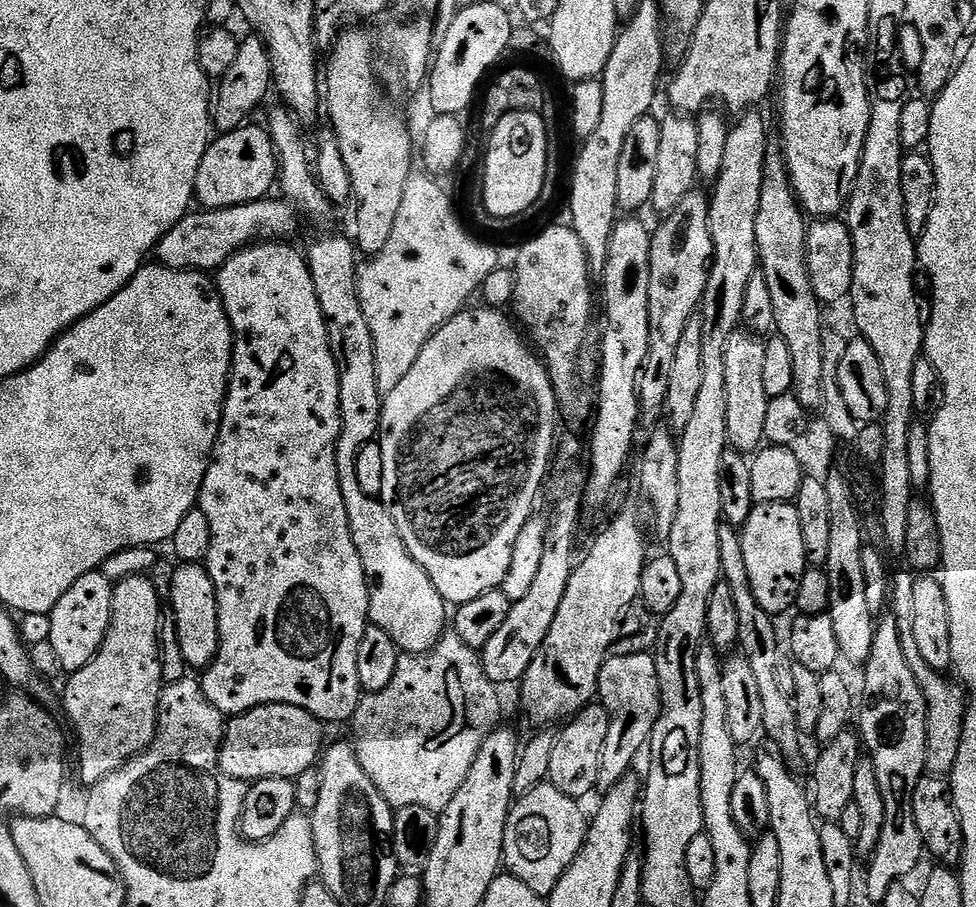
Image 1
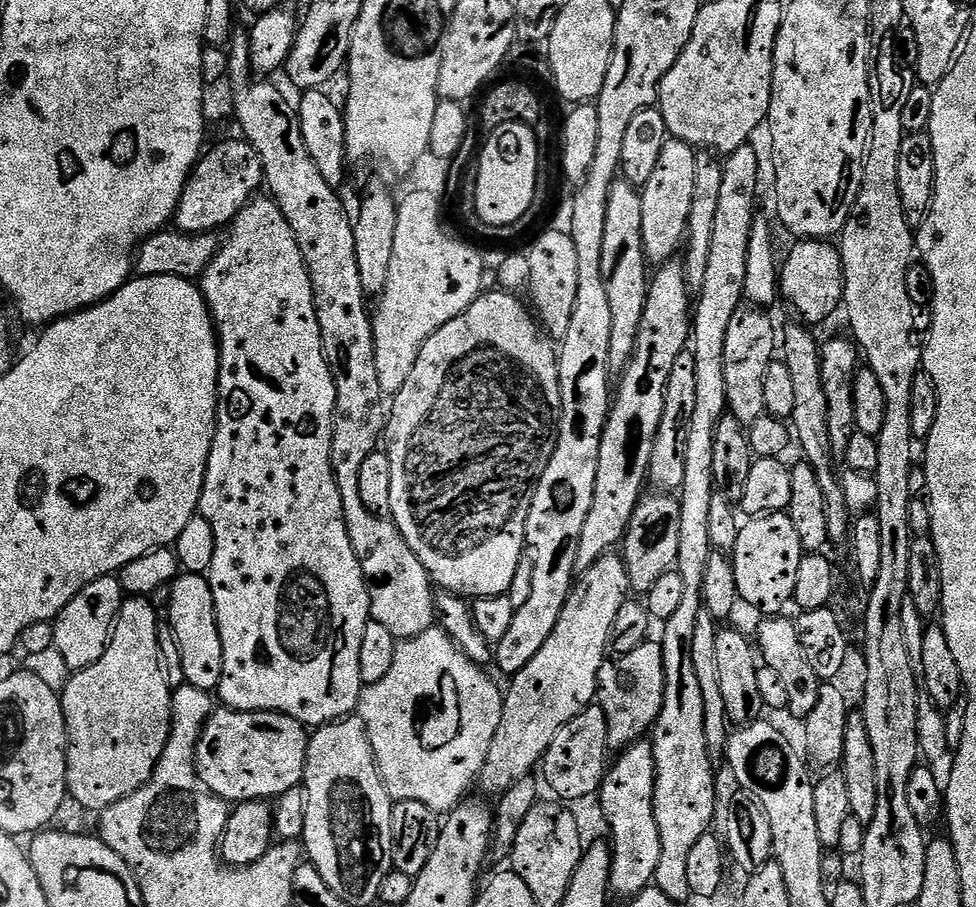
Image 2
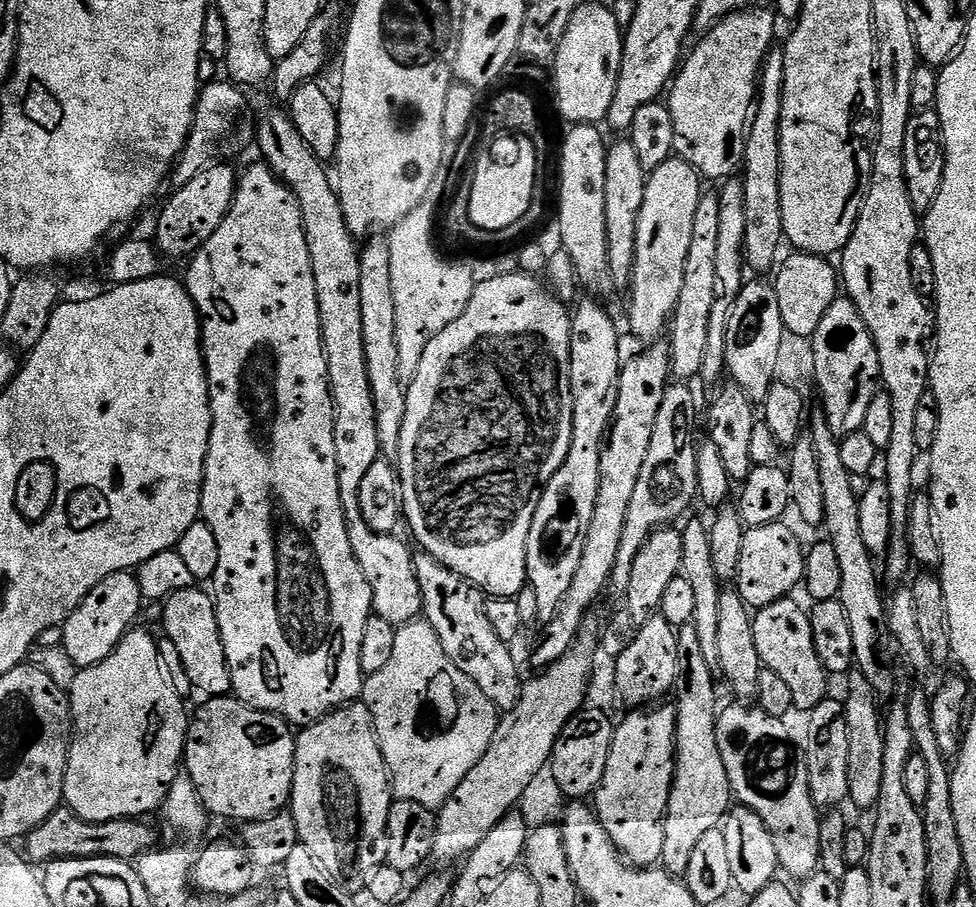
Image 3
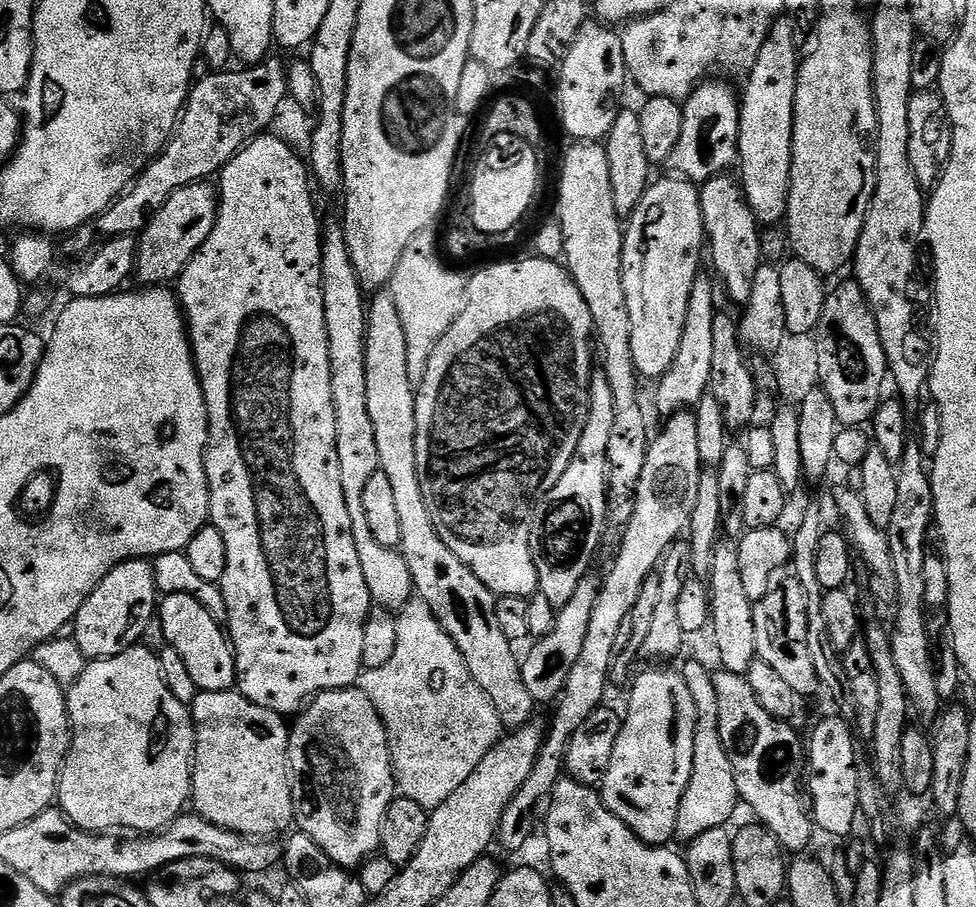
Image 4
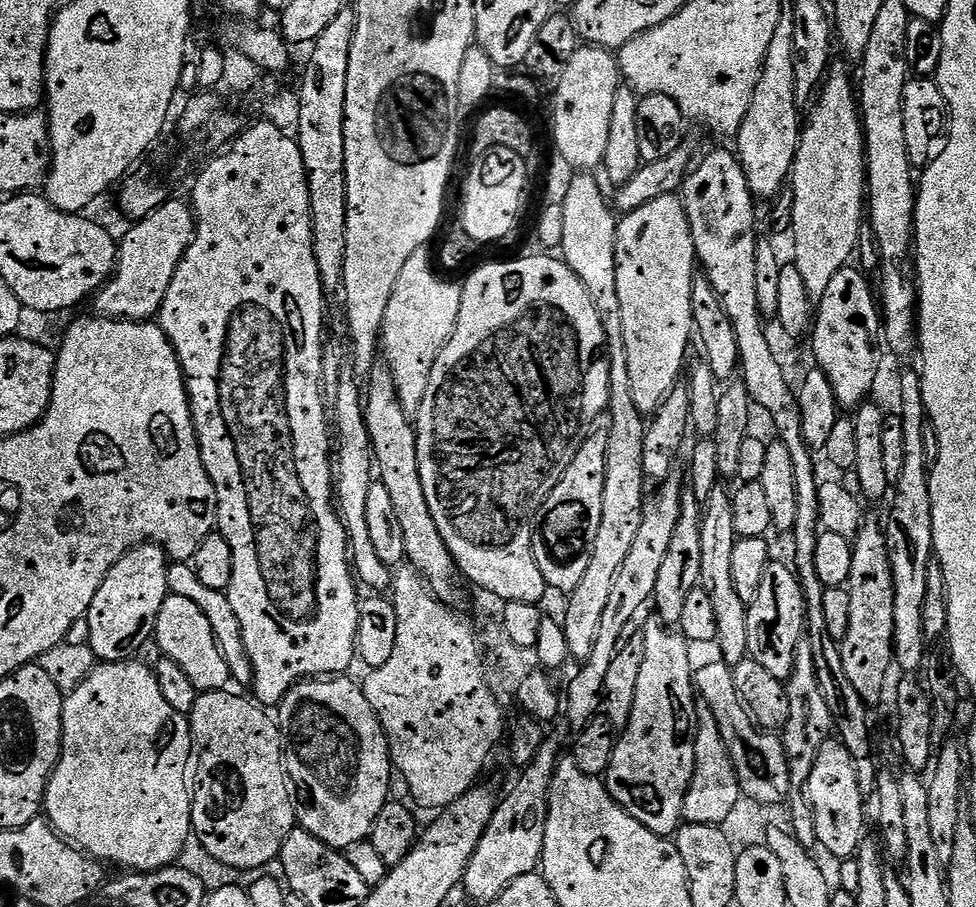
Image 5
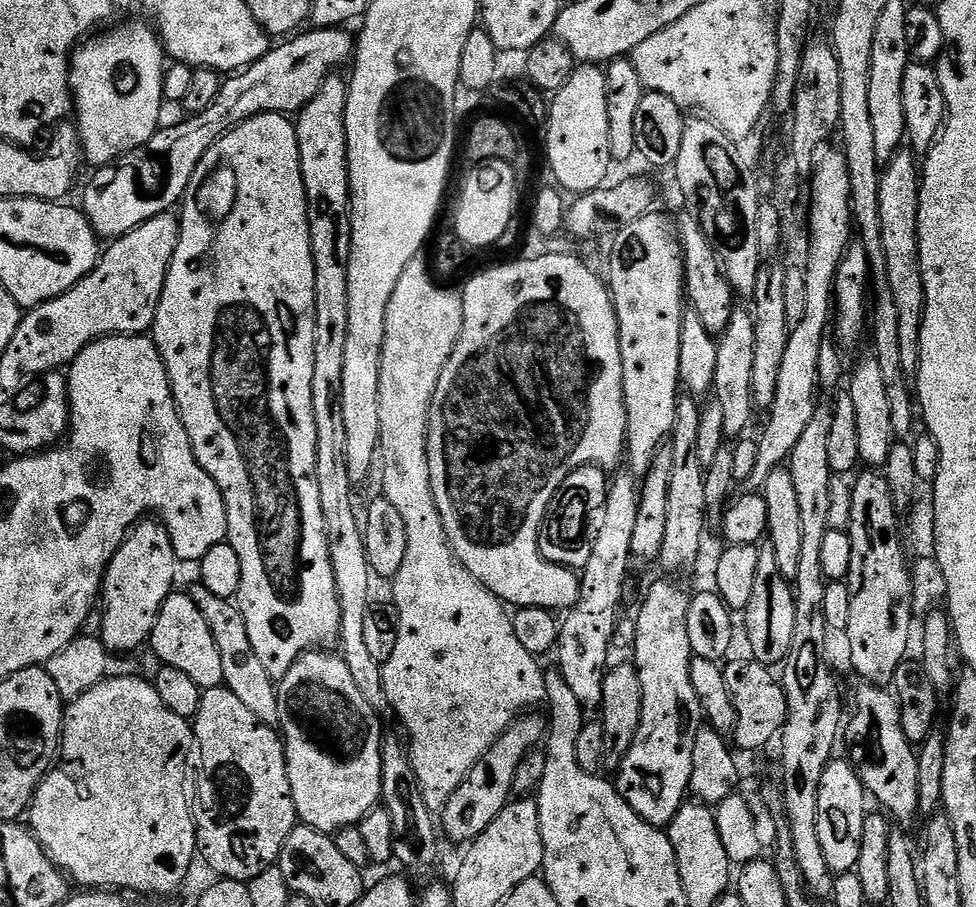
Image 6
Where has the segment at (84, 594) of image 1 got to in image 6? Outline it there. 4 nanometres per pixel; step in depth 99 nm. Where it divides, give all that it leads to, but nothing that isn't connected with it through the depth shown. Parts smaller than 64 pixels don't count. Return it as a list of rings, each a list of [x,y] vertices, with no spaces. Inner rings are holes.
[[[145,518],[132,529],[122,547],[114,554],[114,558],[108,563],[108,570],[104,573],[102,585],[102,608],[104,613],[100,616],[100,629],[98,635],[109,653],[132,652],[149,643],[152,639],[152,631],[158,622],[158,614],[166,602],[166,598],[172,595],[176,580],[176,551],[170,542],[170,534],[163,524],[152,518]]]

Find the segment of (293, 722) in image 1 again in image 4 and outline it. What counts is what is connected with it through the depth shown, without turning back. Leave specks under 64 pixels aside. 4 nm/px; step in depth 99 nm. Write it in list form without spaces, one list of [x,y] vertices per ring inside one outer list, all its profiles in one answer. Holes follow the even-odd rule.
[[[239,690],[230,692],[201,692],[197,691],[194,702],[190,706],[192,713],[192,725],[196,731],[196,750],[192,762],[192,795],[191,803],[196,803],[195,811],[202,818],[214,822],[214,826],[220,826],[231,832],[237,832],[243,836],[253,838],[276,838],[279,832],[287,833],[293,827],[292,814],[292,773],[288,770],[288,729],[285,717],[280,716],[274,710],[266,710],[254,702],[250,702]]]

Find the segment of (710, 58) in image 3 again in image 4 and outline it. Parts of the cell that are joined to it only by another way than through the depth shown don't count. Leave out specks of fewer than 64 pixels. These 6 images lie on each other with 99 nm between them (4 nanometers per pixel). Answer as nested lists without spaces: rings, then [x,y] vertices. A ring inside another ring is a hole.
[[[705,79],[683,101],[684,121],[678,146],[670,154],[667,167],[672,167],[677,177],[693,182],[712,180],[731,173],[739,161],[739,118],[741,97],[728,84],[720,80]]]

